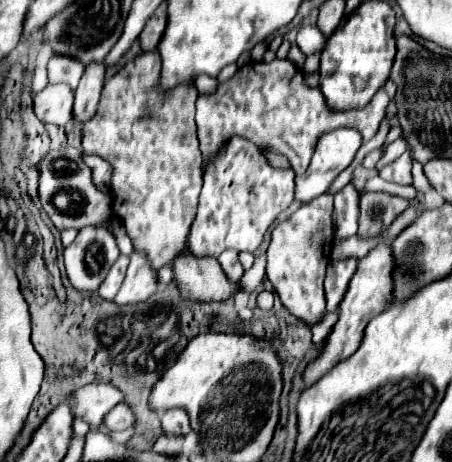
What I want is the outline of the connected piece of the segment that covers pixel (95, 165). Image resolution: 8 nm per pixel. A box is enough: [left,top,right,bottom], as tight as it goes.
[86,155,112,193]

